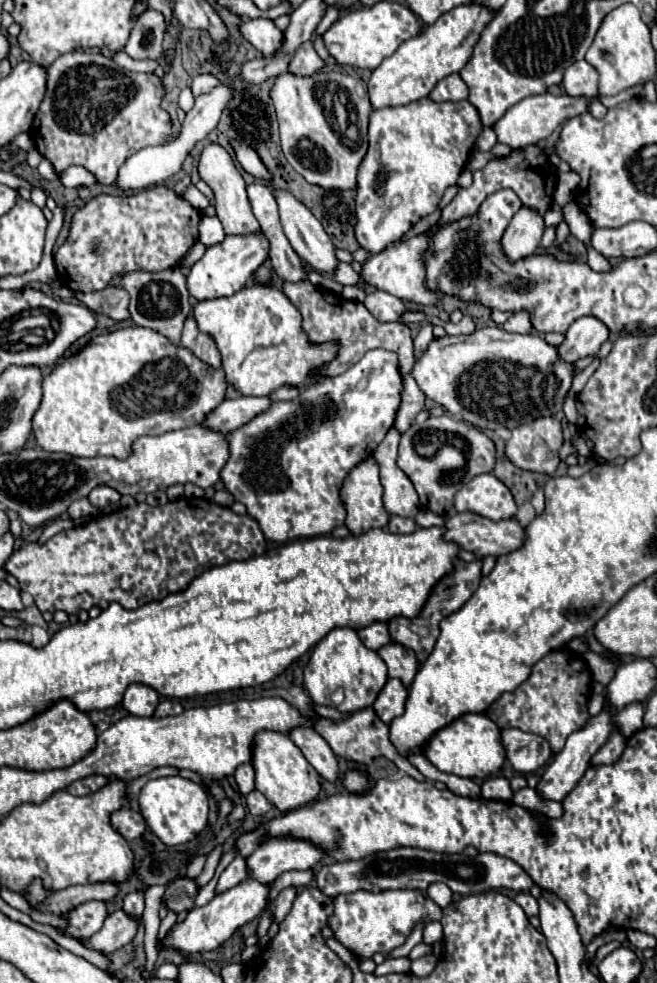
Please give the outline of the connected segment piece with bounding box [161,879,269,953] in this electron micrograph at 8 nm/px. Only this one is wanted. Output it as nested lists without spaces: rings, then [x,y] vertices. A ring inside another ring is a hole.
[[[245,879],[243,883],[239,883],[237,887],[215,895],[207,905],[203,907],[195,907],[187,913],[185,921],[177,921],[169,933],[161,939],[161,947],[163,949],[173,949],[173,951],[181,951],[181,953],[205,953],[205,951],[213,951],[219,945],[223,945],[239,927],[243,927],[245,923],[253,921],[255,917],[259,917],[259,913],[265,909],[267,903],[267,893],[269,887],[261,885],[257,881],[249,881]]]

